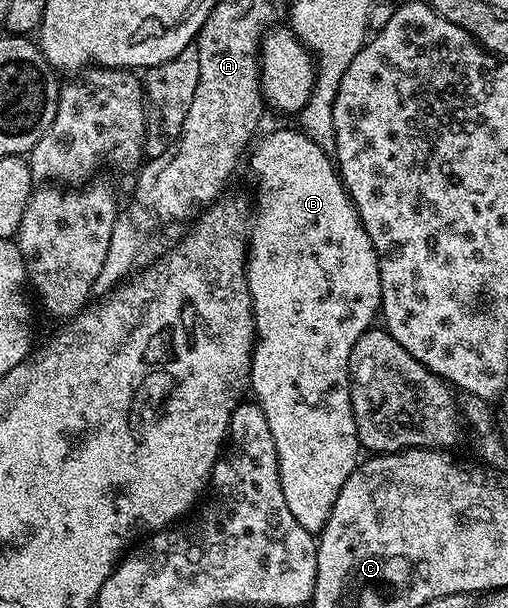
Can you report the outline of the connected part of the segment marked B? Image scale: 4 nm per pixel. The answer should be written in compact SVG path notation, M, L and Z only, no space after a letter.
M299 129L273 131L270 135L263 135L252 144L247 155L247 163L249 159L249 167L253 170L253 183L257 186L257 216L252 216L251 219L245 261L245 280L249 286L249 296L253 298L253 330L255 332L249 385L252 394L257 394L254 395L255 402L263 409L267 417L267 425L271 425L271 437L275 441L275 453L279 465L279 481L283 485L283 498L287 501L287 509L291 509L295 521L299 521L303 529L320 533L331 515L340 489L359 464L357 451L362 450L362 445L357 436L349 392L349 358L351 349L355 349L355 341L359 341L362 333L374 326L376 319L373 318L378 318L381 310L381 278L371 237L363 225L360 213L357 212L357 206L353 204L353 198L349 196L349 191L341 181L330 152L319 149L319 145L315 145L315 141L311 141L311 137L307 137Z

